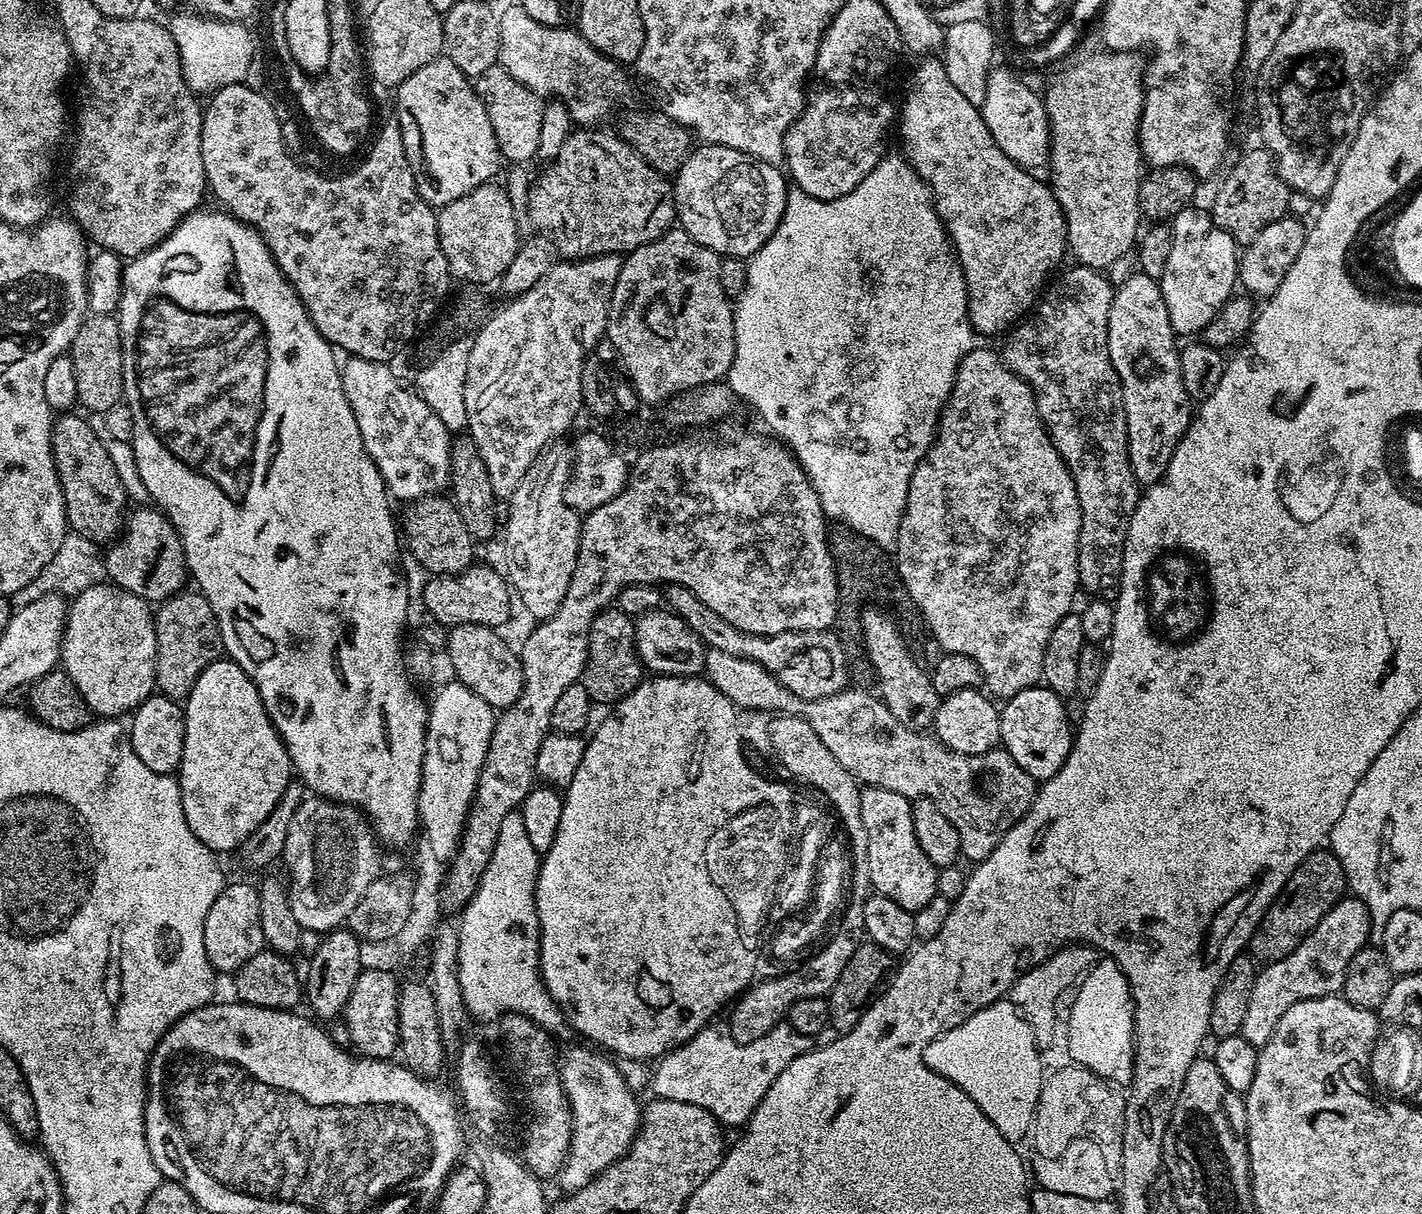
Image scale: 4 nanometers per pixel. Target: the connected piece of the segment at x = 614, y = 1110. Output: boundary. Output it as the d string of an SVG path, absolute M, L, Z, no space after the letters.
M581 1045L565 1052L563 1049L558 1064L560 1081L572 1114L571 1144L556 1176L564 1192L584 1188L597 1174L624 1156L639 1132L642 1119L641 1103L637 1102L635 1091L626 1086L619 1067L603 1053Z

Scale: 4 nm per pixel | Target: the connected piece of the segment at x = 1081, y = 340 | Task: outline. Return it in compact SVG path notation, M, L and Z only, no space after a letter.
M1075 266L1052 289L1049 287L1047 291L1039 297L1038 303L1035 305L1034 311L1027 318L1021 319L1007 333L1004 348L1002 347L1002 359L1004 365L1014 374L1018 374L1018 378L1022 378L1032 387L1032 393L1036 399L1036 409L1040 415L1040 420L1044 423L1044 427L1048 429L1048 437L1052 439L1052 444L1058 450L1058 454L1066 462L1066 466L1070 470L1070 474L1074 478L1074 486L1078 494L1078 502L1080 503L1080 533L1078 534L1078 578L1080 579L1080 588L1083 591L1092 593L1093 597L1100 598L1117 587L1120 583L1120 575L1122 574L1122 562L1124 561L1124 547L1126 546L1126 534L1130 526L1130 518L1134 514L1134 510L1138 506L1142 495L1142 485L1137 482L1132 473L1130 466L1130 454L1128 453L1128 431L1126 430L1126 410L1122 402L1122 386L1118 374L1114 370L1114 366L1110 362L1110 354L1108 353L1108 323L1110 322L1110 306L1112 305L1112 293L1114 285L1103 271L1094 268L1085 268L1083 266Z

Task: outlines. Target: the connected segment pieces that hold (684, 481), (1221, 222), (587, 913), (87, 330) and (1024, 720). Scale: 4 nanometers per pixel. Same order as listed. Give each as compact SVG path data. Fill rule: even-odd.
M748 432L745 436L738 437L737 440L719 440L716 436L688 436L685 440L672 440L669 444L656 444L653 448L646 449L636 461L634 459L631 461L628 482L618 495L583 517L580 526L578 558L574 566L574 574L570 578L570 586L566 590L566 598L562 598L562 602L556 613L552 615L552 619L539 621L535 625L536 629L525 638L524 645L519 645L518 655L524 675L522 694L518 698L518 702L514 702L509 708L503 709L495 717L493 736L490 738L485 764L482 766L478 778L476 796L473 798L472 808L469 810L455 856L447 865L444 883L440 888L440 902L445 913L459 913L472 901L472 896L475 894L477 886L480 885L480 879L490 862L490 856L494 854L494 842L498 842L498 829L502 827L502 821L505 820L506 814L519 809L528 791L534 787L538 750L542 747L542 742L548 737L552 727L554 706L565 690L570 690L570 686L581 683L584 667L588 661L588 631L592 629L592 621L596 619L599 612L613 607L614 602L619 601L620 591L623 588L638 584L655 586L681 584L687 590L692 591L698 599L701 599L710 610L714 610L718 617L725 619L738 631L748 632L750 635L772 636L780 635L783 632L829 631L837 623L840 610L840 586L836 581L836 563L832 560L830 529L827 520L824 519L822 502L818 498L810 478L804 473L804 467L796 461L796 456L792 453L791 448L775 438L764 436L759 436L756 432Z
M1263 146L1250 149L1229 170L1228 177L1221 182L1210 207L1213 222L1226 230L1226 234L1230 234L1230 238L1234 238L1240 246L1250 243L1265 226L1270 226L1270 222L1278 222L1289 212L1289 186L1276 173L1276 162Z
M653 675L641 680L639 686L619 701L611 712L612 716L601 722L600 729L591 733L592 740L590 736L584 745L582 766L578 766L578 774L574 774L563 793L562 822L558 826L554 846L543 853L540 861L540 873L536 879L540 977L544 980L544 991L549 992L563 1010L573 1033L581 1032L585 1041L599 1046L605 1053L617 1052L617 1057L626 1060L652 1062L667 1056L673 1048L679 1048L694 1034L708 1027L715 1017L712 1015L724 1003L727 1005L735 1001L745 991L744 980L748 980L748 972L752 970L752 959L736 941L724 895L710 883L710 878L706 878L700 851L706 839L706 830L714 826L718 818L728 816L730 810L745 808L746 804L755 803L756 800L765 801L773 797L774 790L770 781L756 780L755 774L748 772L748 760L740 756L740 732L736 729L738 709L707 678Z
M89 315L78 334L74 334L70 355L74 362L74 379L78 382L76 399L79 407L89 408L87 411L92 414L108 414L116 403L121 403L124 394L120 327L115 315Z
M1047 686L1027 688L1003 701L1000 708L1000 744L1003 751L1008 752L1010 758L1014 758L1014 762L1018 762L1018 766L1022 766L1022 770L1026 770L1026 774L1030 774L1032 780L1043 782L1054 778L1054 774L1058 774L1058 770L1062 770L1062 766L1070 754L1073 739L1074 725L1067 720L1064 701Z

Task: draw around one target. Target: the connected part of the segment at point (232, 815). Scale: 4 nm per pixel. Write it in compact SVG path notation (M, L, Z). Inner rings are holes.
M221 658L215 660L210 666L206 666L206 670L202 670L202 674L198 674L198 682L194 682L188 699L183 701L182 707L184 710L184 749L182 750L182 762L178 769L182 814L186 814L186 822L190 826L190 830L194 830L194 834L207 848L217 854L235 853L240 845L246 842L246 838L250 838L250 834L254 834L254 830L258 830L258 826L262 826L262 822L266 822L266 818L270 818L274 806L278 806L282 794L288 788L289 780L294 776L292 760L288 757L284 741L281 740L272 720L266 714L266 706L254 686L254 682L231 658Z

